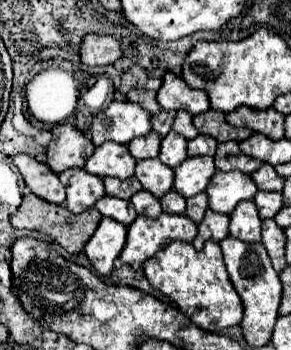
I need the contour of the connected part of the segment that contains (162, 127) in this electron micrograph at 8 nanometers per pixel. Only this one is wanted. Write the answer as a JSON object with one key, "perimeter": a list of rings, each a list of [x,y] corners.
{"perimeter":[[[161,110],[159,114],[155,114],[155,116],[151,118],[151,122],[153,122],[153,130],[159,132],[161,136],[165,136],[165,134],[171,130],[171,126],[173,126],[173,118],[175,118],[175,114],[177,114],[177,112],[171,112],[171,110]]]}

